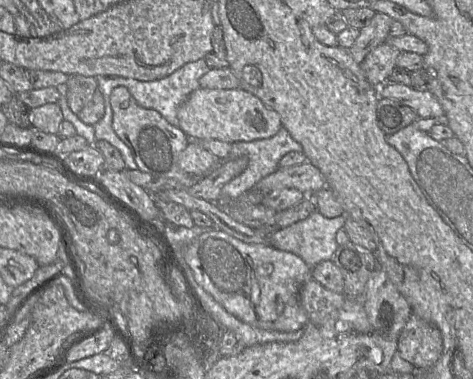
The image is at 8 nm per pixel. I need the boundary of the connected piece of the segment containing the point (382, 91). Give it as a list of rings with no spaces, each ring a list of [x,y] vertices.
[[[386,82],[378,89],[380,98],[390,98],[401,101],[411,107],[420,118],[439,118],[444,115],[444,110],[430,91],[420,91],[413,87],[395,82]]]

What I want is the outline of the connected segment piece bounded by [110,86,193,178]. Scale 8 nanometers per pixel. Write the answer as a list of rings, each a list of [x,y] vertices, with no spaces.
[[[117,86],[112,90],[110,105],[113,129],[132,150],[139,170],[167,178],[193,176],[179,168],[179,156],[191,139],[178,126],[171,125],[156,110],[139,106],[125,86]]]

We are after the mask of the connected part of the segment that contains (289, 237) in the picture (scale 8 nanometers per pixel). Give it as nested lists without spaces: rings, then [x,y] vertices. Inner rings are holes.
[[[316,210],[304,220],[274,230],[268,243],[299,256],[312,269],[322,261],[332,260],[339,246],[336,233],[344,227],[346,217],[327,218]]]

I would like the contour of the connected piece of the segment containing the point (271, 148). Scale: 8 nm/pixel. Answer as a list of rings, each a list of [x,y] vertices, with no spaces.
[[[285,127],[272,137],[253,141],[233,142],[229,159],[241,156],[248,157],[247,168],[221,191],[221,200],[232,201],[244,192],[253,189],[261,179],[272,174],[279,168],[281,158],[291,151],[302,151],[302,145],[297,142]]]

